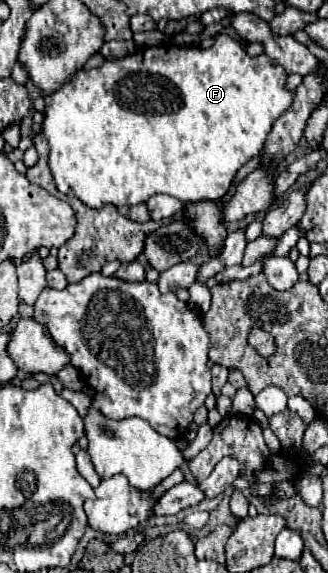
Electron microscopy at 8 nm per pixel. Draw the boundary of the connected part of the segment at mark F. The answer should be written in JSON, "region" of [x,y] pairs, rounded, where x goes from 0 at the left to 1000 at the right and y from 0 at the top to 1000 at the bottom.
{"region":[[[671,58],[652,65],[652,79],[634,86],[604,86],[604,82],[451,82],[451,86],[421,86],[378,103],[323,103],[305,117],[274,120],[274,124],[238,124],[232,138],[201,141],[177,159],[140,166],[140,194],[134,194],[134,215],[128,215],[128,232],[152,253],[152,274],[146,274],[146,291],[165,305],[171,330],[195,340],[238,344],[256,358],[280,365],[305,365],[317,358],[421,358],[445,354],[457,344],[482,337],[524,340],[549,347],[555,354],[598,354],[598,351],[665,351],[695,330],[726,302],[726,295],[768,277],[799,257],[805,246],[835,218],[835,211],[884,187],[890,180],[890,159],[866,155],[872,145],[872,124],[848,113],[829,113],[811,96],[793,99],[762,99],[732,72],[713,65]]]}

